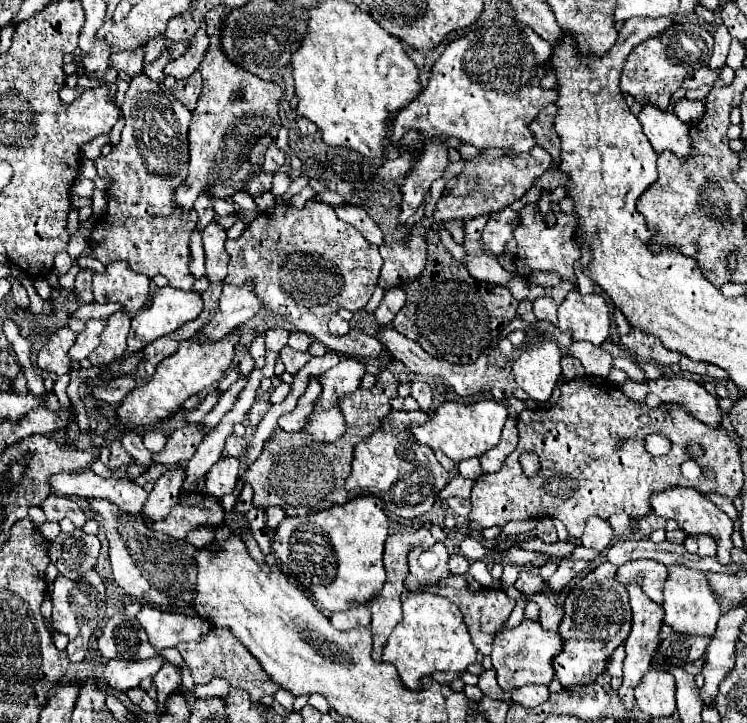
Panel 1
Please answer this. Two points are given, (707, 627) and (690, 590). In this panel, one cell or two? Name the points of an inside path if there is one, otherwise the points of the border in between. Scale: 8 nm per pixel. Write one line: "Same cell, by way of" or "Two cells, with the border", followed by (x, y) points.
Same cell, by way of (704, 608)

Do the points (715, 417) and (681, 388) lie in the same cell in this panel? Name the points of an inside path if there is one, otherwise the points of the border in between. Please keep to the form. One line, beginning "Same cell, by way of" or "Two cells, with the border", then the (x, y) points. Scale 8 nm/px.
Same cell, by way of (695, 402)

